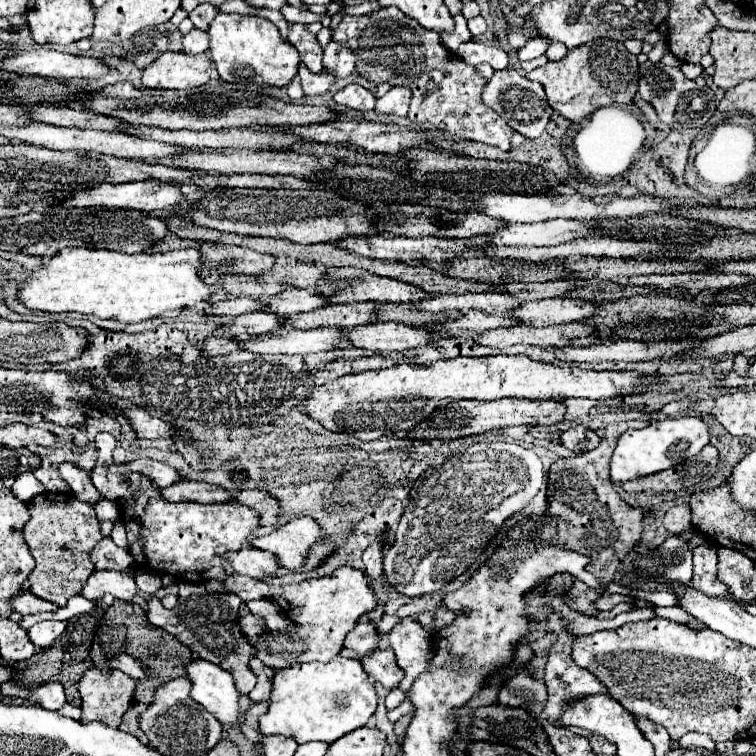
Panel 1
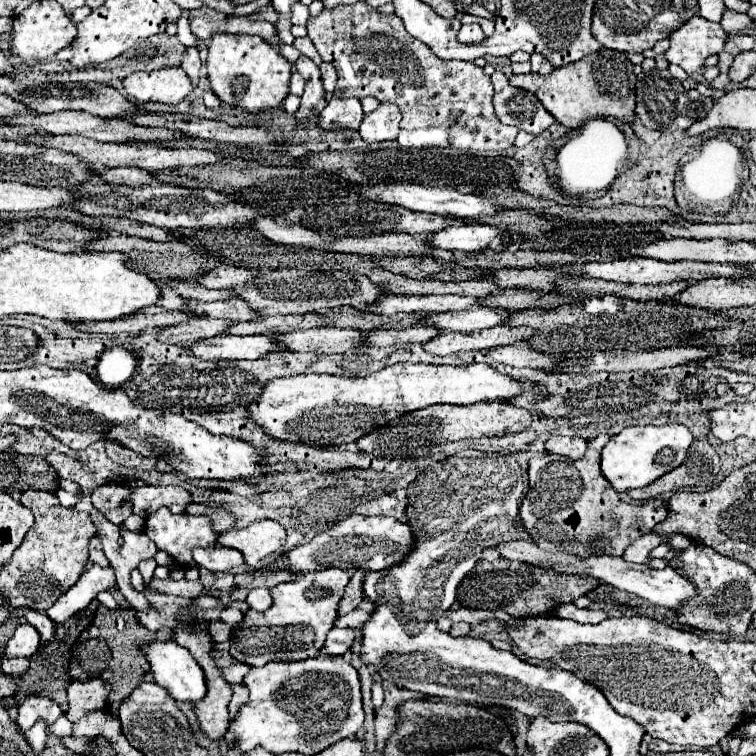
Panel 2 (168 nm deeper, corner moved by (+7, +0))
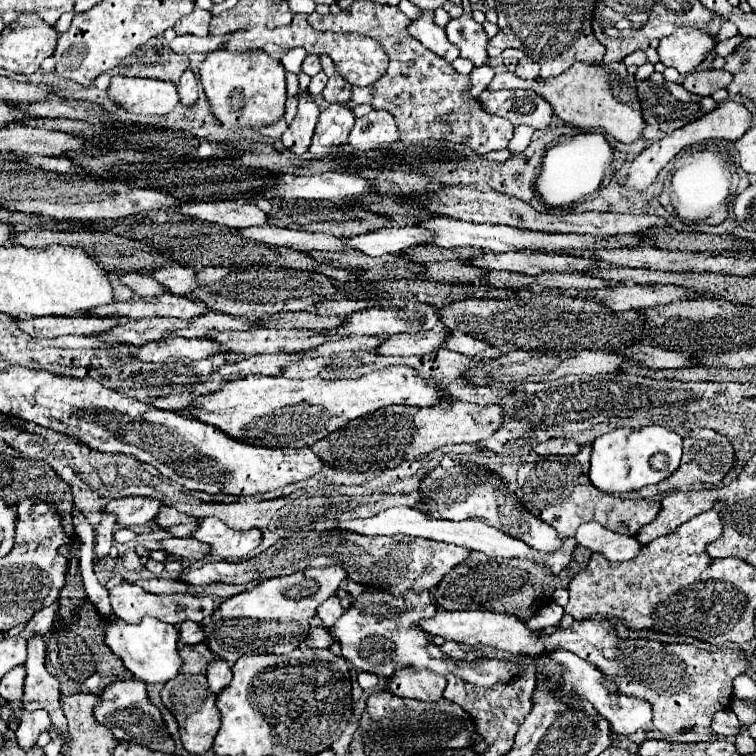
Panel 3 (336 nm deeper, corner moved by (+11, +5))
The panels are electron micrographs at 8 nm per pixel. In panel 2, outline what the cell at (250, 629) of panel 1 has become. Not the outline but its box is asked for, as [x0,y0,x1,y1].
[210,620,232,642]

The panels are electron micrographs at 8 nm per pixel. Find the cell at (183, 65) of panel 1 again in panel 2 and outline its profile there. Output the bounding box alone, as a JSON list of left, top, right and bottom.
[124,66,192,104]

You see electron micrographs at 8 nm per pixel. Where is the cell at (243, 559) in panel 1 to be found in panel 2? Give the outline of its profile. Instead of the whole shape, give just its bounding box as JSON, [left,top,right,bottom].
[192,546,246,572]

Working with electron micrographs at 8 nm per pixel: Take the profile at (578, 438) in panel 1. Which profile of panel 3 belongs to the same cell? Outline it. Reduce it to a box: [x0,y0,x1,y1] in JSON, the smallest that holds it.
[534,439,580,455]

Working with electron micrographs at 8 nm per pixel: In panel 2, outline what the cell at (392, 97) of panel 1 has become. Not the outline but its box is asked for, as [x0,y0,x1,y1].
[358,104,400,142]

